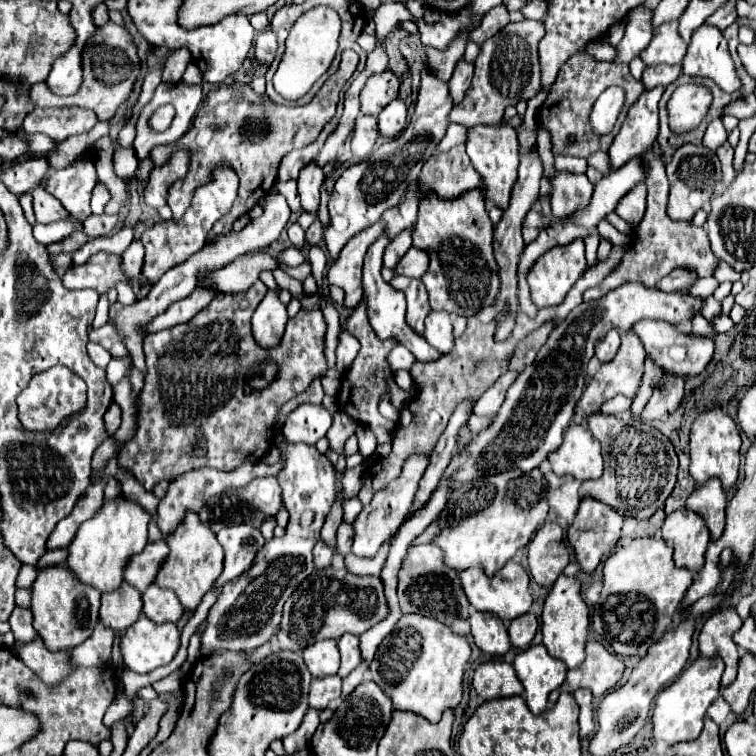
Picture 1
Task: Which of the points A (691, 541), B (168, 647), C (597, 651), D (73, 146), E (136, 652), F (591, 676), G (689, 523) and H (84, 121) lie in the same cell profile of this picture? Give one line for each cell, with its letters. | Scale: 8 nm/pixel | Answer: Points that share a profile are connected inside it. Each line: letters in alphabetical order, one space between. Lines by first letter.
A G
B E
C F
D
H

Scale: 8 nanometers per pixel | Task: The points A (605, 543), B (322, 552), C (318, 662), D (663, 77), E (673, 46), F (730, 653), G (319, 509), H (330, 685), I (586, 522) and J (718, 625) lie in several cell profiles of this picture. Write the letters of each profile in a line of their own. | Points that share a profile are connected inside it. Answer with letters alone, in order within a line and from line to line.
A I
B
C
D
E
F J
G
H

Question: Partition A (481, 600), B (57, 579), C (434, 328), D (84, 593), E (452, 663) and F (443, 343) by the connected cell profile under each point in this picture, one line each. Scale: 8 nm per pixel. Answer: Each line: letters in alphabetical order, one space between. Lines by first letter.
A
B D
C F
E

